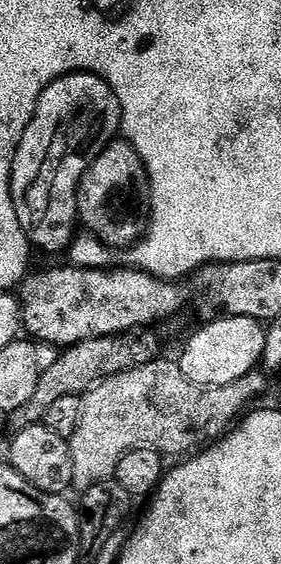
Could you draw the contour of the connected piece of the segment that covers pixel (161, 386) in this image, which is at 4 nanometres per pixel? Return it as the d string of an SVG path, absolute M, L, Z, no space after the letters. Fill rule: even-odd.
M158 360L103 380L81 398L79 428L75 428L75 436L68 438L74 487L84 492L95 484L110 481L116 475L119 460L123 460L127 452L135 452L139 448L151 448L163 456L189 456L208 447L218 441L254 405L252 402L265 390L264 376L264 373L254 372L239 380L231 380L231 384L200 386L183 376L176 361Z

